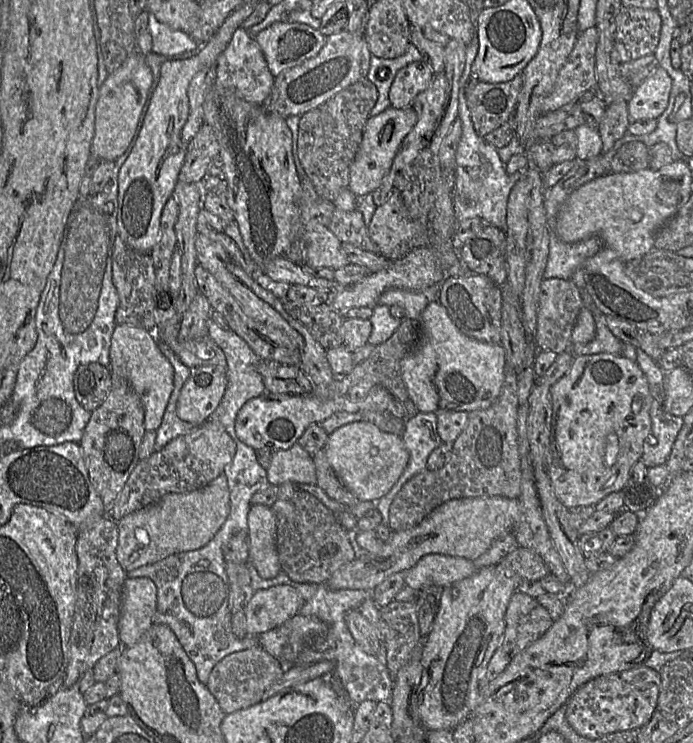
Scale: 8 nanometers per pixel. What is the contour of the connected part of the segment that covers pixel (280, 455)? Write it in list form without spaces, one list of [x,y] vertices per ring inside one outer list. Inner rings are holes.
[[[295,444],[287,450],[275,451],[267,470],[268,482],[280,486],[286,482],[316,484],[312,455]]]

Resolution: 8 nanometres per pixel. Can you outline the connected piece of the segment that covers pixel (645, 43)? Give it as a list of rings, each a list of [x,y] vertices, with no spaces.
[[[622,7],[615,18],[616,60],[625,63],[653,54],[659,43],[661,26],[657,9]]]

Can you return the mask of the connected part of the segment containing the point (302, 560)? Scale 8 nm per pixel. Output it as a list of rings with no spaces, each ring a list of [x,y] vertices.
[[[300,491],[289,500],[277,500],[270,507],[276,517],[276,548],[279,562],[282,571],[290,579],[302,583],[326,584],[338,569],[357,558],[348,532],[340,524],[338,517],[312,494]]]

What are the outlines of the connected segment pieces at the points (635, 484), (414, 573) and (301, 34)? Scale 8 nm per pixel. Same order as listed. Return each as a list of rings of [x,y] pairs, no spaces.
[[[638,461],[632,468],[630,478],[622,489],[624,509],[644,513],[665,488],[653,485],[646,477],[648,467]]]
[[[428,554],[406,570],[405,585],[417,590],[436,586],[446,588],[469,578],[478,569],[472,561],[463,557]]]
[[[275,22],[254,38],[275,78],[317,55],[326,42],[320,30],[297,22]]]

